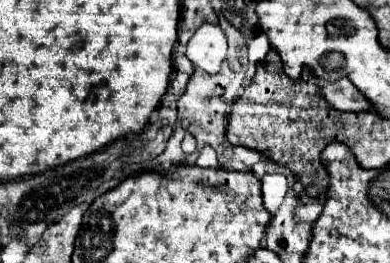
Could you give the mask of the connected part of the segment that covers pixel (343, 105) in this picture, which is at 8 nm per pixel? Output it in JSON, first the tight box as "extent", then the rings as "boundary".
{"extent":[321,78,373,112],"boundary":[[[341,78],[335,82],[321,82],[321,94],[337,110],[347,112],[373,110],[373,104],[363,94],[359,94],[359,90],[349,82],[349,78]]]}

